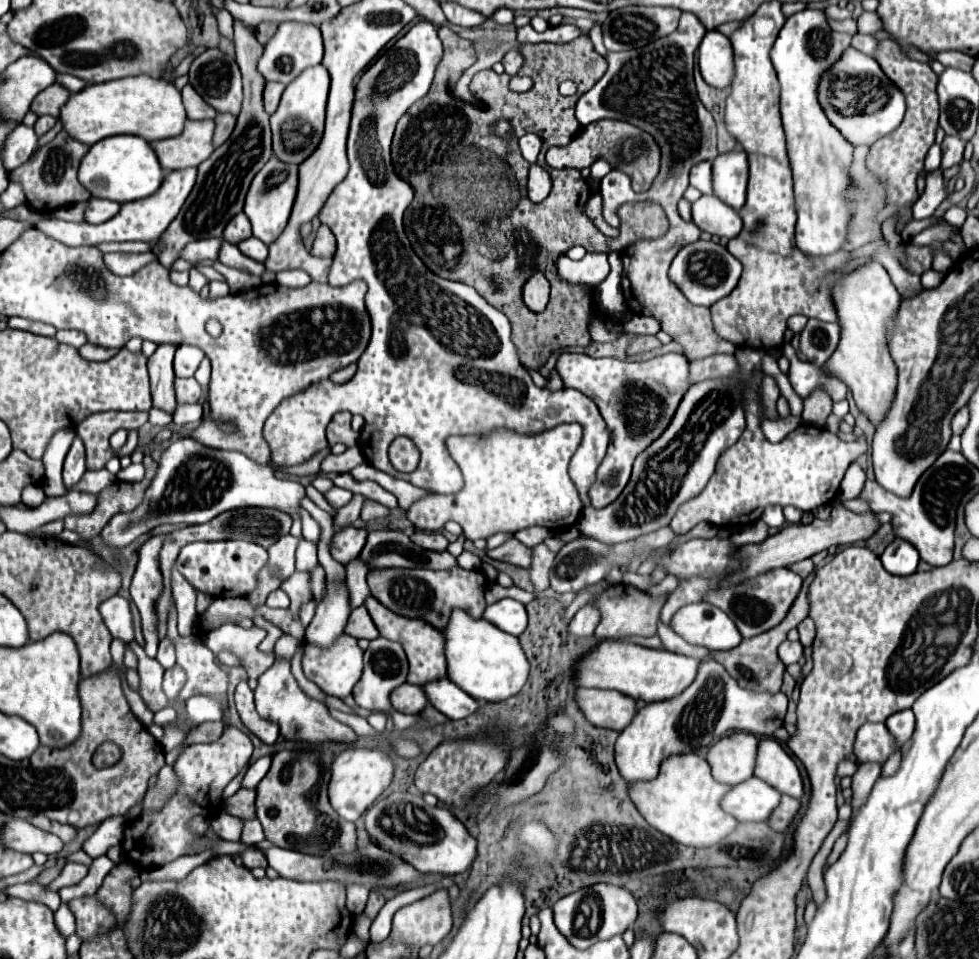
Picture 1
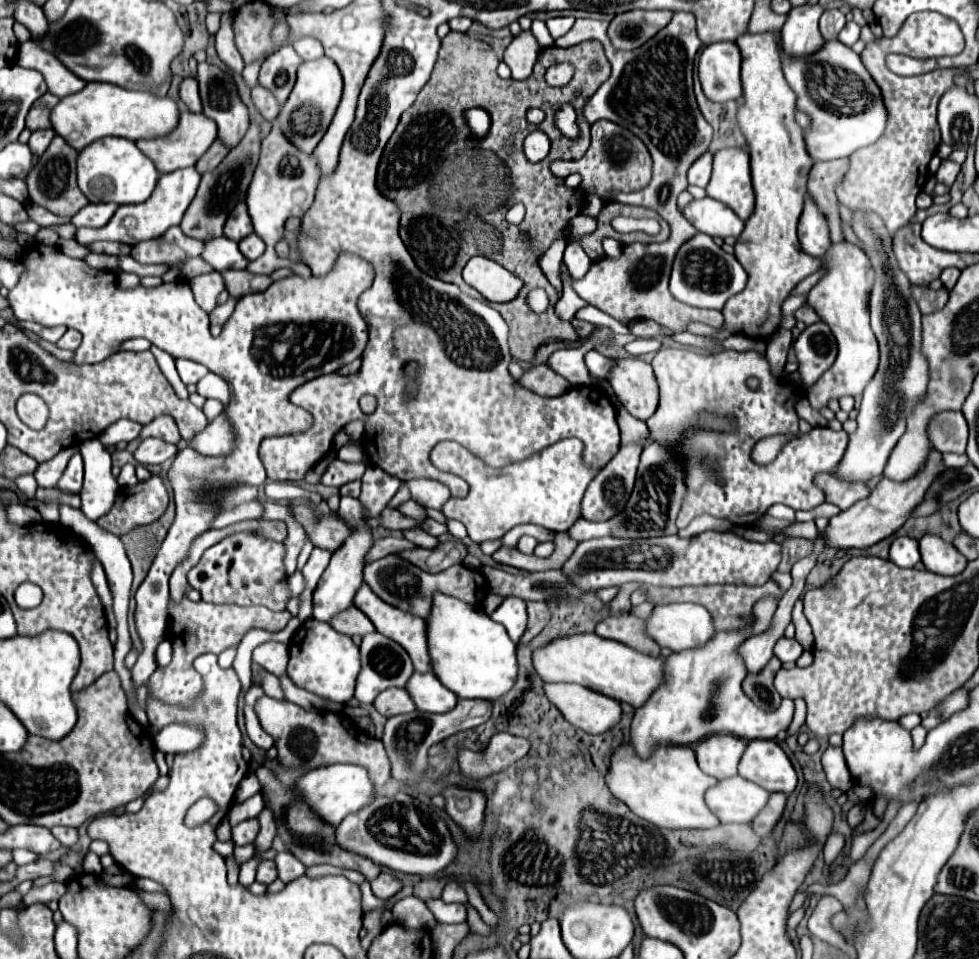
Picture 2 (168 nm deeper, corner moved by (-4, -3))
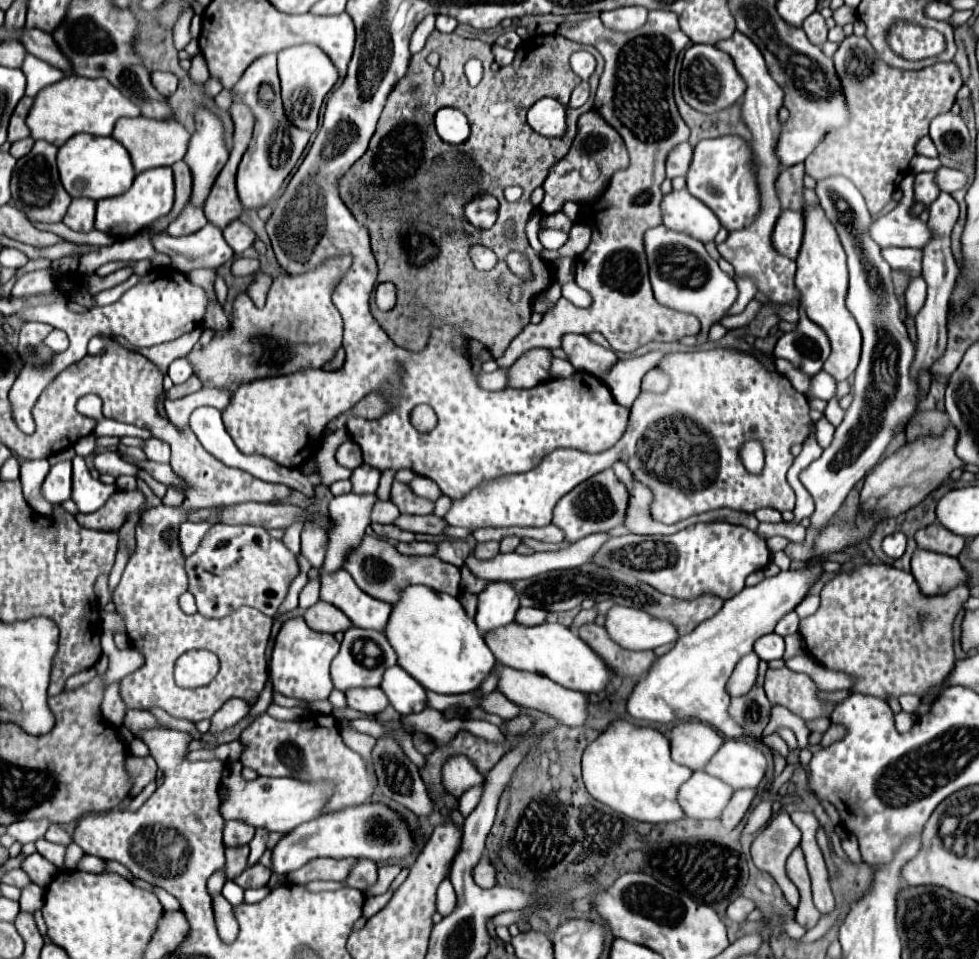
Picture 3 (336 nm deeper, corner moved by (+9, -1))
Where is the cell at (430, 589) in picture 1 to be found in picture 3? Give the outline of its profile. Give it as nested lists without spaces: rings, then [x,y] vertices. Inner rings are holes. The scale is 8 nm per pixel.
[[[368,535],[362,539],[362,545],[356,547],[352,551],[352,555],[348,555],[348,561],[346,561],[344,569],[352,575],[352,579],[356,581],[356,585],[364,593],[372,595],[374,599],[386,601],[390,605],[398,603],[398,599],[402,595],[402,589],[406,589],[408,585],[416,585],[416,583],[428,585],[434,591],[448,593],[452,597],[458,597],[461,593],[461,572],[458,567],[454,567],[450,563],[444,563],[438,557],[432,557],[432,555],[430,557],[406,557],[406,555],[400,555],[394,549],[394,545],[390,545],[388,541],[368,537]]]

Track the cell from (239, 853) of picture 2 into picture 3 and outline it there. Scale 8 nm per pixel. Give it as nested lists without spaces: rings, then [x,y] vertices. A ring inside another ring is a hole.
[[[218,869],[210,879],[208,879],[208,891],[210,895],[214,893],[220,893],[222,891],[222,885],[226,883],[226,875],[224,875],[224,869]]]

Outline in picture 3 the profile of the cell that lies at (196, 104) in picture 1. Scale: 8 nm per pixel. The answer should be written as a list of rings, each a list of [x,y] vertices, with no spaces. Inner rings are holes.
[[[154,71],[152,73],[152,85],[158,89],[160,95],[170,97],[174,95],[174,91],[178,89],[178,79],[172,73],[164,73],[164,71]]]

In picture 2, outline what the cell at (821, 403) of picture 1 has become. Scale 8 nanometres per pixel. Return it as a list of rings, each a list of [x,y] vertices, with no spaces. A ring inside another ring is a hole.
[[[841,241],[831,243],[829,251],[821,259],[821,269],[825,271],[817,285],[807,295],[807,305],[825,321],[839,345],[839,355],[829,371],[821,375],[821,379],[809,389],[807,397],[813,409],[821,409],[827,405],[829,399],[839,399],[843,395],[861,395],[867,381],[875,375],[879,365],[879,347],[877,339],[869,327],[869,313],[867,313],[867,297],[871,291],[871,265],[867,255],[853,243]]]

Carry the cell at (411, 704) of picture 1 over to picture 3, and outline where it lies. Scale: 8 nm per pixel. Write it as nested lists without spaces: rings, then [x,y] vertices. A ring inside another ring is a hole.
[[[380,687],[350,689],[346,691],[346,701],[350,709],[356,709],[364,715],[378,715],[388,707],[388,697]]]

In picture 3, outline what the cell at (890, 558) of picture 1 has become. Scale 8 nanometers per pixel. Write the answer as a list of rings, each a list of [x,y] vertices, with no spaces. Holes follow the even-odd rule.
[[[898,531],[898,533],[892,533],[892,535],[884,537],[882,551],[892,559],[900,559],[904,555],[904,551],[906,551],[906,535]]]

